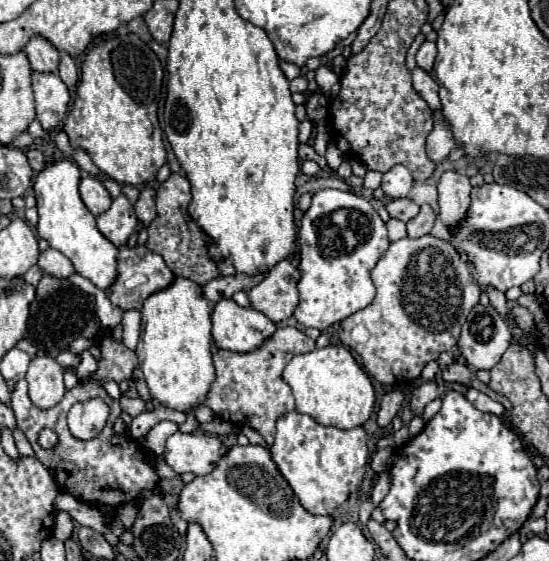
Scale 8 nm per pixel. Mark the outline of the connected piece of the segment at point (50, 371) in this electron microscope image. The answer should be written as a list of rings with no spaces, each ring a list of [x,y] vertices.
[[[36,356],[30,362],[26,382],[30,386],[30,400],[38,408],[52,408],[62,400],[66,392],[62,374],[64,370],[54,356]]]

